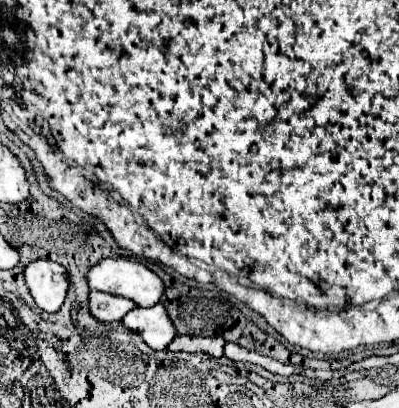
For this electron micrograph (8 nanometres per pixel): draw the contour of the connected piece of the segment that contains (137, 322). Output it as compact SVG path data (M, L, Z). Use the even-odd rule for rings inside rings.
M161 303L147 307L147 309L133 309L129 311L121 323L139 333L141 339L153 349L153 351L163 351L175 337L175 327L171 323L171 319L167 317L167 311Z

